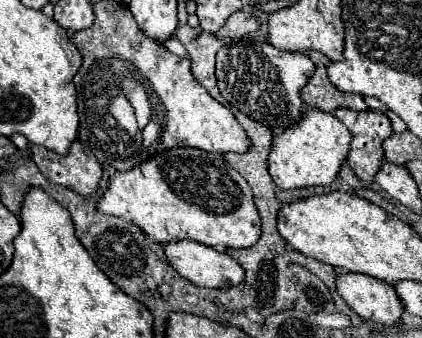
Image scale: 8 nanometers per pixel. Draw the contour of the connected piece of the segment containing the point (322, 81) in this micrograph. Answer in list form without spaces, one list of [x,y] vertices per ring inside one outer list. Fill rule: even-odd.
[[[308,51],[308,57],[316,65],[314,75],[310,77],[310,81],[306,83],[306,87],[300,93],[302,101],[308,107],[314,107],[314,109],[320,109],[326,113],[334,113],[338,107],[346,107],[346,109],[354,109],[354,111],[368,109],[358,93],[344,93],[344,91],[338,91],[336,87],[332,87],[332,83],[328,83],[326,67],[328,67],[330,59],[324,53]]]

